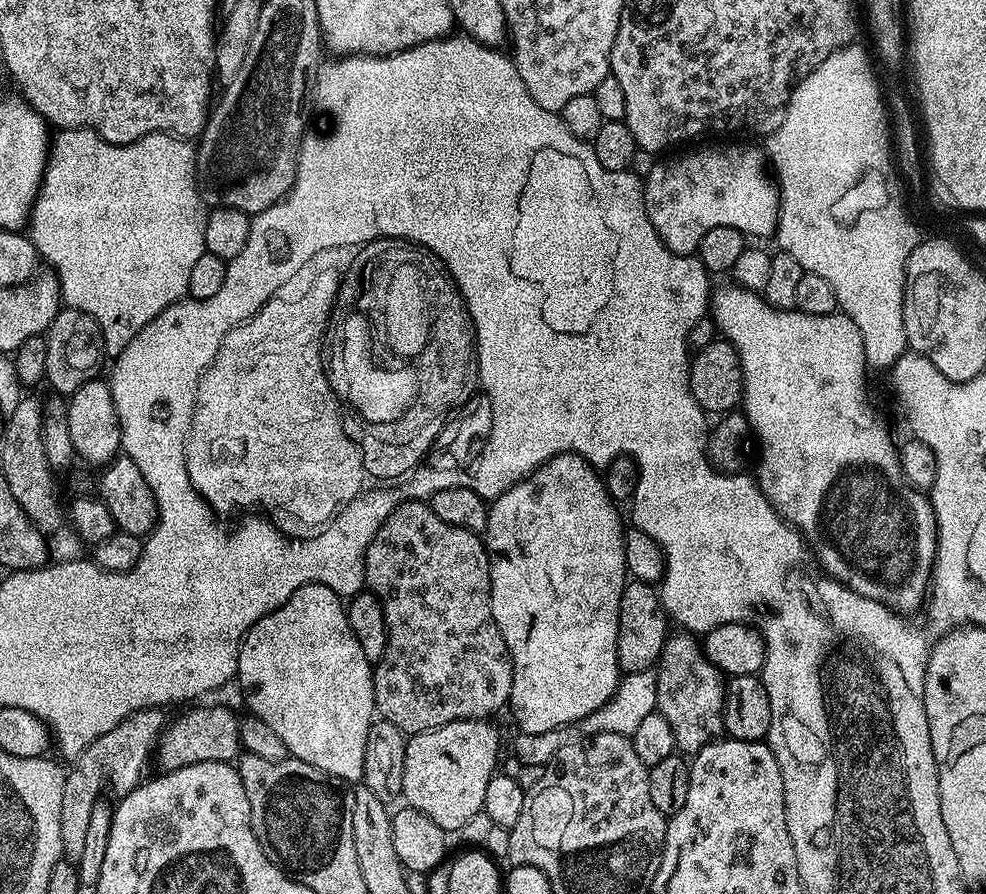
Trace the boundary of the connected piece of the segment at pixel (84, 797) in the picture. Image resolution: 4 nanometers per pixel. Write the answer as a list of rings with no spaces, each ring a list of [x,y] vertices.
[[[143,708],[130,714],[122,722],[118,722],[114,730],[106,730],[102,738],[94,738],[94,742],[90,742],[90,746],[86,746],[82,754],[71,761],[72,769],[69,767],[65,771],[62,786],[60,831],[63,859],[75,862],[82,858],[87,828],[90,827],[90,810],[94,810],[94,806],[101,803],[103,796],[100,795],[103,794],[108,780],[129,780],[129,785],[132,786],[141,783],[145,775],[144,767],[147,766],[148,760],[150,764],[153,759],[160,734],[166,727],[164,714],[164,708]]]

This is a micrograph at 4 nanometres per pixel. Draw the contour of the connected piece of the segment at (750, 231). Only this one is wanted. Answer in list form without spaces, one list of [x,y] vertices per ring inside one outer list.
[[[728,144],[725,148],[700,148],[697,152],[688,152],[685,156],[676,156],[673,160],[664,160],[656,164],[648,172],[648,177],[643,177],[644,185],[644,209],[648,211],[650,222],[654,230],[662,238],[662,242],[671,252],[679,256],[693,255],[699,249],[702,238],[706,238],[706,230],[714,230],[714,226],[730,226],[734,230],[743,232],[745,237],[768,236],[775,237],[776,227],[780,221],[780,189],[773,173],[770,171],[769,161],[766,159],[766,152],[763,147],[755,148],[752,144]]]

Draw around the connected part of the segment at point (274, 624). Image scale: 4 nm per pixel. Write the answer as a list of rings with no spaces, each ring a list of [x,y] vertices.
[[[303,584],[301,588],[294,590],[294,594],[285,604],[278,606],[278,610],[263,616],[246,633],[244,641],[240,643],[236,676],[238,681],[240,680],[241,690],[244,691],[244,700],[248,703],[247,711],[253,716],[262,718],[262,722],[266,722],[266,726],[270,726],[270,730],[274,730],[274,734],[278,734],[278,738],[282,738],[282,742],[286,742],[289,757],[306,762],[331,776],[337,776],[341,782],[349,782],[348,780],[360,782],[364,779],[366,734],[377,715],[376,703],[374,702],[374,682],[372,681],[373,671],[374,666],[366,658],[366,654],[362,654],[362,646],[358,646],[358,638],[354,638],[354,634],[350,630],[345,601],[334,590],[330,590],[330,586]]]

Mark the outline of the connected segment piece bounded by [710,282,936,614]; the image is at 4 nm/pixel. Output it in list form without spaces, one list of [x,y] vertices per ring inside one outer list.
[[[732,282],[711,293],[710,319],[716,323],[717,333],[736,347],[740,359],[744,375],[742,411],[748,418],[755,443],[758,445],[758,460],[760,456],[760,465],[757,466],[756,472],[754,471],[754,476],[768,501],[780,511],[781,517],[804,537],[816,563],[833,580],[842,582],[860,596],[885,604],[887,608],[900,614],[909,614],[908,612],[914,611],[919,604],[921,607],[930,591],[932,567],[936,565],[936,515],[931,499],[921,489],[908,485],[908,479],[904,477],[900,465],[897,441],[892,441],[887,426],[880,421],[879,414],[872,409],[872,404],[868,401],[870,369],[866,362],[866,350],[862,346],[862,334],[858,334],[858,326],[854,326],[854,322],[850,322],[850,318],[839,310],[815,316],[799,310],[775,308],[764,301],[761,293],[741,288]]]

